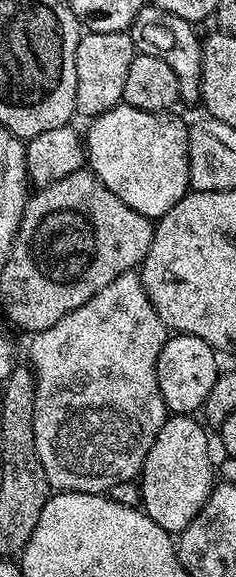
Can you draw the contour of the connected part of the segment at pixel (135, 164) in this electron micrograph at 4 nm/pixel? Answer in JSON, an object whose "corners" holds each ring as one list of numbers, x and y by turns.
{"corners":[[126,105,94,116,85,130,85,159,90,170,129,209,157,221,188,194,189,130,175,113,142,111]]}

